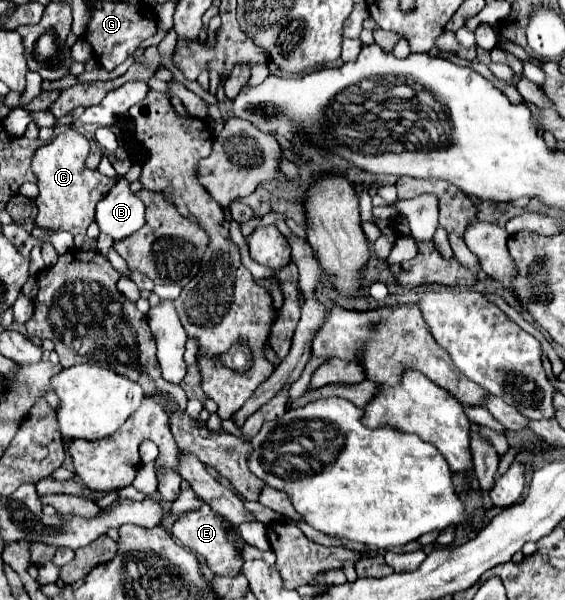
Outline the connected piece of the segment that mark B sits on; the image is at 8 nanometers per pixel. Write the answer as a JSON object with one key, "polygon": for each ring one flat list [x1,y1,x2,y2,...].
{"polygon":[[119,178,97,204,95,220,101,232,107,232,115,242,131,236,145,224,145,204,131,192,127,178]]}

